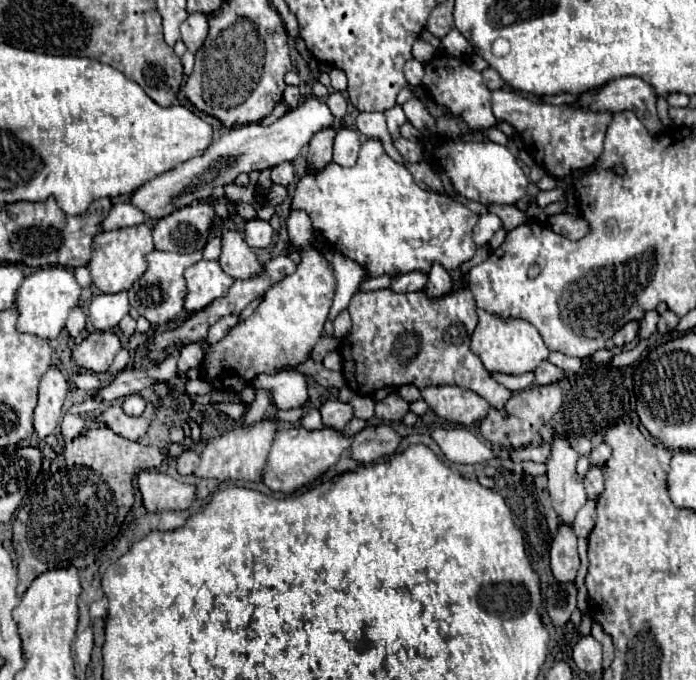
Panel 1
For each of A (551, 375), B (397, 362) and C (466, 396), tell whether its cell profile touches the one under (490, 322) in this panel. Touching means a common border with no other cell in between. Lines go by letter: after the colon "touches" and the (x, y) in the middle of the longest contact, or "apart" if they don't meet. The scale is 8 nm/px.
A: touches (538, 365)
B: touches (470, 348)
C: apart

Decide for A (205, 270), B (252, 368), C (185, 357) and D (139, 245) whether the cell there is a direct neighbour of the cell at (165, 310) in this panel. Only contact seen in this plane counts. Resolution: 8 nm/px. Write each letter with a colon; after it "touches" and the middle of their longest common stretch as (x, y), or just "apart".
A: touches (185, 282)
B: apart
C: apart
D: touches (145, 270)

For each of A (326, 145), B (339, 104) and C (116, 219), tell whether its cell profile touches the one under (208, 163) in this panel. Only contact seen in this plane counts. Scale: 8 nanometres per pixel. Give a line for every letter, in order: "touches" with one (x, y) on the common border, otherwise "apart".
A: touches (319, 131)
B: touches (331, 111)
C: touches (139, 208)

